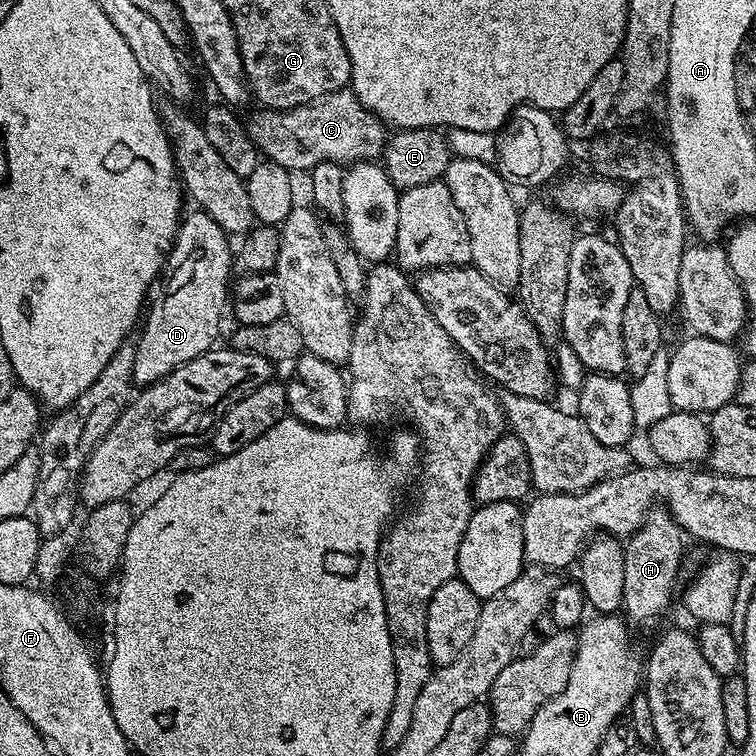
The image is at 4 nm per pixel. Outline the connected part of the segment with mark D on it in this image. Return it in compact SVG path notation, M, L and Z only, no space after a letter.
M199 210L193 213L193 216L185 215L176 229L176 238L172 242L174 259L171 261L169 288L152 309L147 309L144 329L143 324L139 329L140 340L135 341L133 385L157 384L163 376L168 376L178 366L198 358L217 343L220 315L226 312L230 300L234 248L228 245L229 233L224 232L222 226L214 222L214 218Z

